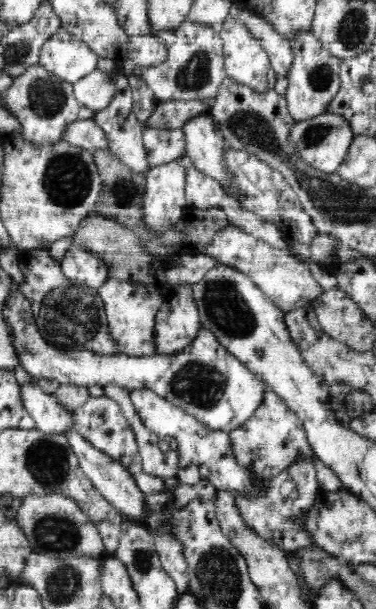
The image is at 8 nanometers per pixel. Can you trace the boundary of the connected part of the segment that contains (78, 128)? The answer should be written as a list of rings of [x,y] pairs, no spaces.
[[[92,119],[72,123],[66,128],[65,140],[88,151],[110,148],[109,137]]]

